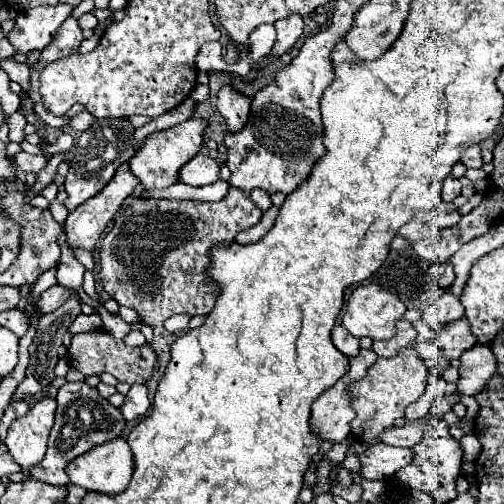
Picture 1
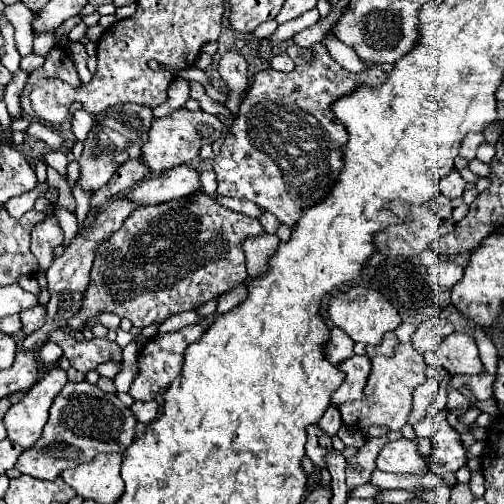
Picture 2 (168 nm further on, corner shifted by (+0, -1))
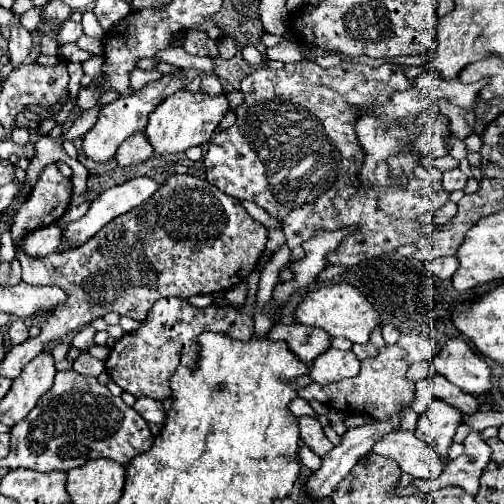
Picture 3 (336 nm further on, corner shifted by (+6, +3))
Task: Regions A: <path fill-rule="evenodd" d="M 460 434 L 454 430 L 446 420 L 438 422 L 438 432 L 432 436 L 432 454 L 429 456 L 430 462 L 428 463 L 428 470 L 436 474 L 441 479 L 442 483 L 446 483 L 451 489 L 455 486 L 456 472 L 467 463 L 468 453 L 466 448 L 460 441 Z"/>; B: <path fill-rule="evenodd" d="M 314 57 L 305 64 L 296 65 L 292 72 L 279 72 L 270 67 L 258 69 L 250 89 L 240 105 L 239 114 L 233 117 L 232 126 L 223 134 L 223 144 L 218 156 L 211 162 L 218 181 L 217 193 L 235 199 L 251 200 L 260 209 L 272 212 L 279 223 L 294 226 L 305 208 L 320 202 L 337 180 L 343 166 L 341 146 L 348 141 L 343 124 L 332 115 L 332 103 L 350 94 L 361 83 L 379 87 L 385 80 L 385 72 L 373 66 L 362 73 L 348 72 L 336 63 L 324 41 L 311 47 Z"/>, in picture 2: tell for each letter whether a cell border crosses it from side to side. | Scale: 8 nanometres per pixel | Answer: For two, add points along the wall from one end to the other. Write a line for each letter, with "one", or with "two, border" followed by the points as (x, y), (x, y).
A: one
B: one

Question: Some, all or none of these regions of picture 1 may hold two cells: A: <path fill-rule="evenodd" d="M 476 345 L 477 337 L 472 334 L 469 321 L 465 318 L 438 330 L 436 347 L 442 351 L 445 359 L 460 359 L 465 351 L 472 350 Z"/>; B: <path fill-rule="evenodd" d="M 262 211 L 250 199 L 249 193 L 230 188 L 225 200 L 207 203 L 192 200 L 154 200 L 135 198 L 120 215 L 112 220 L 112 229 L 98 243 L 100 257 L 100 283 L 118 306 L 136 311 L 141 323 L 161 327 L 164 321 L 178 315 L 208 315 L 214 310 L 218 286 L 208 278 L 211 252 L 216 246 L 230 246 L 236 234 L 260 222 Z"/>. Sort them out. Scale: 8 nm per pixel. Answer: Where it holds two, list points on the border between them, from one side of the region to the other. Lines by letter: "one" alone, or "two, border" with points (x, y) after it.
A: one
B: one

